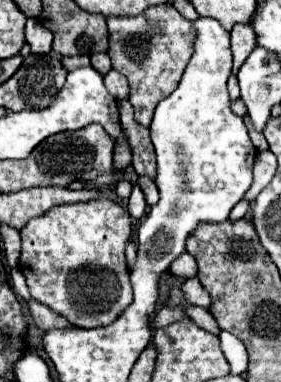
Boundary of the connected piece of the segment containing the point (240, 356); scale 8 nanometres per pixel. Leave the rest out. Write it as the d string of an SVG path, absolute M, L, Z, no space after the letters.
M222 330L218 334L218 338L220 338L220 344L222 344L222 352L224 352L226 360L230 362L230 366L232 366L232 360L248 360L246 348L244 348L244 344L236 336L232 336L230 332Z

